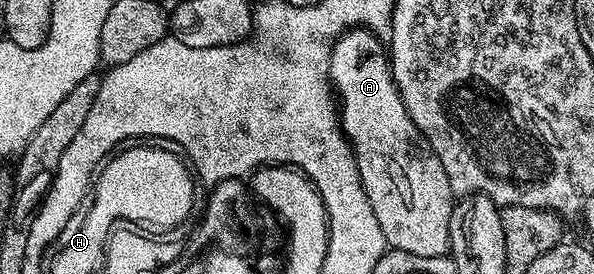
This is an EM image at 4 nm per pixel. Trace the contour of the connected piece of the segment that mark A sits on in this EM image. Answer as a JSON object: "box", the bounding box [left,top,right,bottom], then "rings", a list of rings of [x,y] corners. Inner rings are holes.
{"box":[330,28,456,256],"rings":[[[355,28],[346,31],[330,49],[330,80],[336,91],[337,101],[340,103],[340,121],[342,131],[350,139],[350,145],[354,147],[354,159],[356,168],[360,172],[360,180],[364,184],[364,192],[368,192],[368,204],[372,204],[372,212],[376,212],[376,220],[380,220],[380,232],[384,232],[387,247],[400,252],[412,252],[412,256],[446,256],[450,252],[450,221],[454,211],[456,196],[448,184],[448,172],[444,172],[444,164],[432,152],[432,148],[426,143],[426,137],[416,128],[412,116],[404,108],[404,100],[398,91],[398,85],[394,82],[394,74],[390,71],[390,55],[383,39],[365,28]]]}

